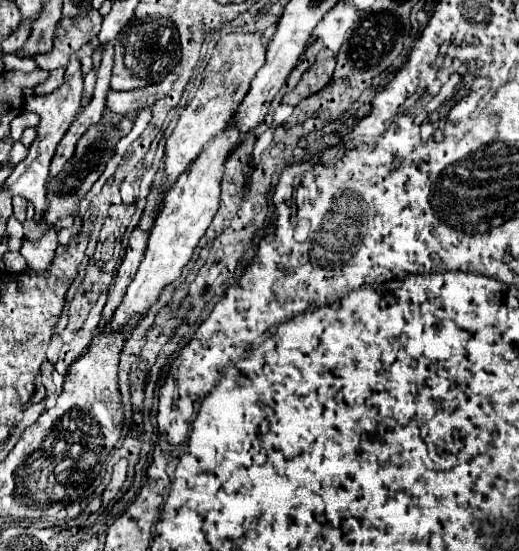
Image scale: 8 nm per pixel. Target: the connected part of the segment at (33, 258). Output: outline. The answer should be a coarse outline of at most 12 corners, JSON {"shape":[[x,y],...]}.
{"shape":[[56,229],[38,245],[24,241],[22,255],[28,267],[42,273],[58,249]]}

